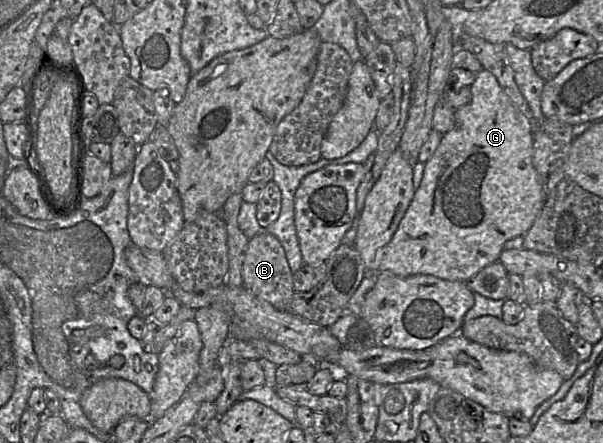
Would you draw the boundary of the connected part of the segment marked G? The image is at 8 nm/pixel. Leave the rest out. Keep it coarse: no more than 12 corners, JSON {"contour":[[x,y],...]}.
{"contour":[[483,67],[378,272],[465,282],[547,195]]}

